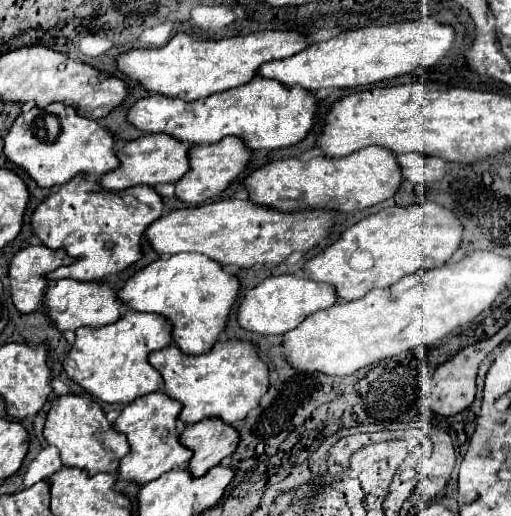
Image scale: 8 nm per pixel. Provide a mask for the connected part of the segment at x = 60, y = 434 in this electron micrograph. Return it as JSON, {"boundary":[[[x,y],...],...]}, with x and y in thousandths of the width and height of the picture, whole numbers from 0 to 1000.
{"boundary":[[[115,766],[100,777],[100,797],[92,800],[84,847],[96,862],[108,862],[119,878],[119,893],[131,905],[166,909],[174,921],[213,913],[225,917],[241,882],[252,878],[245,843],[229,839],[205,812],[198,789],[170,766]]]}

